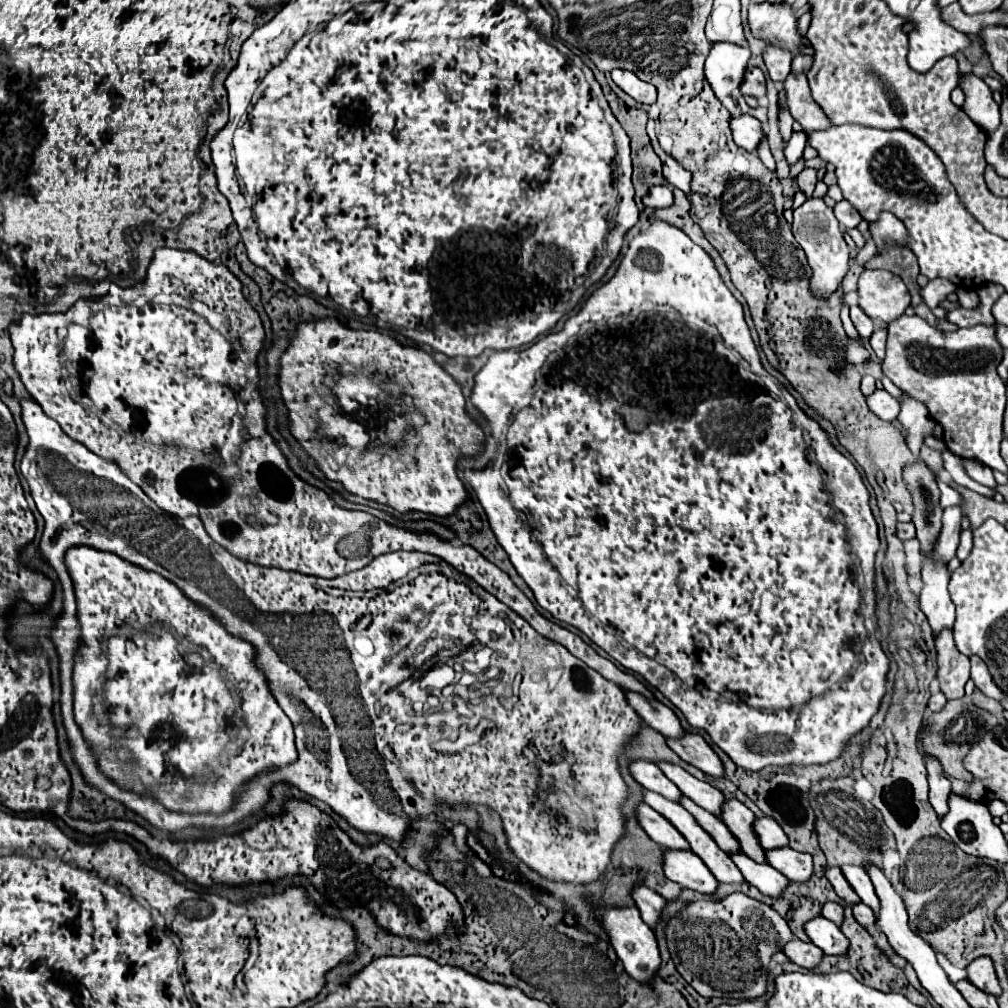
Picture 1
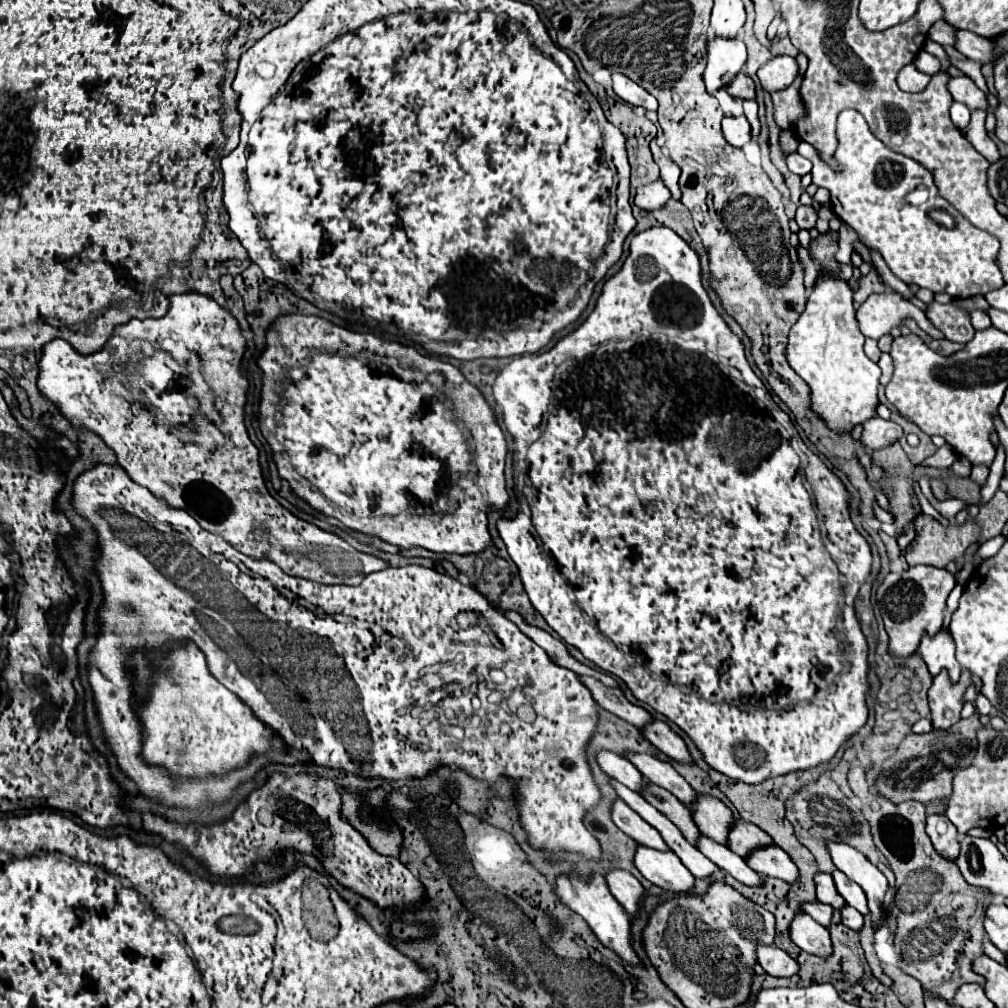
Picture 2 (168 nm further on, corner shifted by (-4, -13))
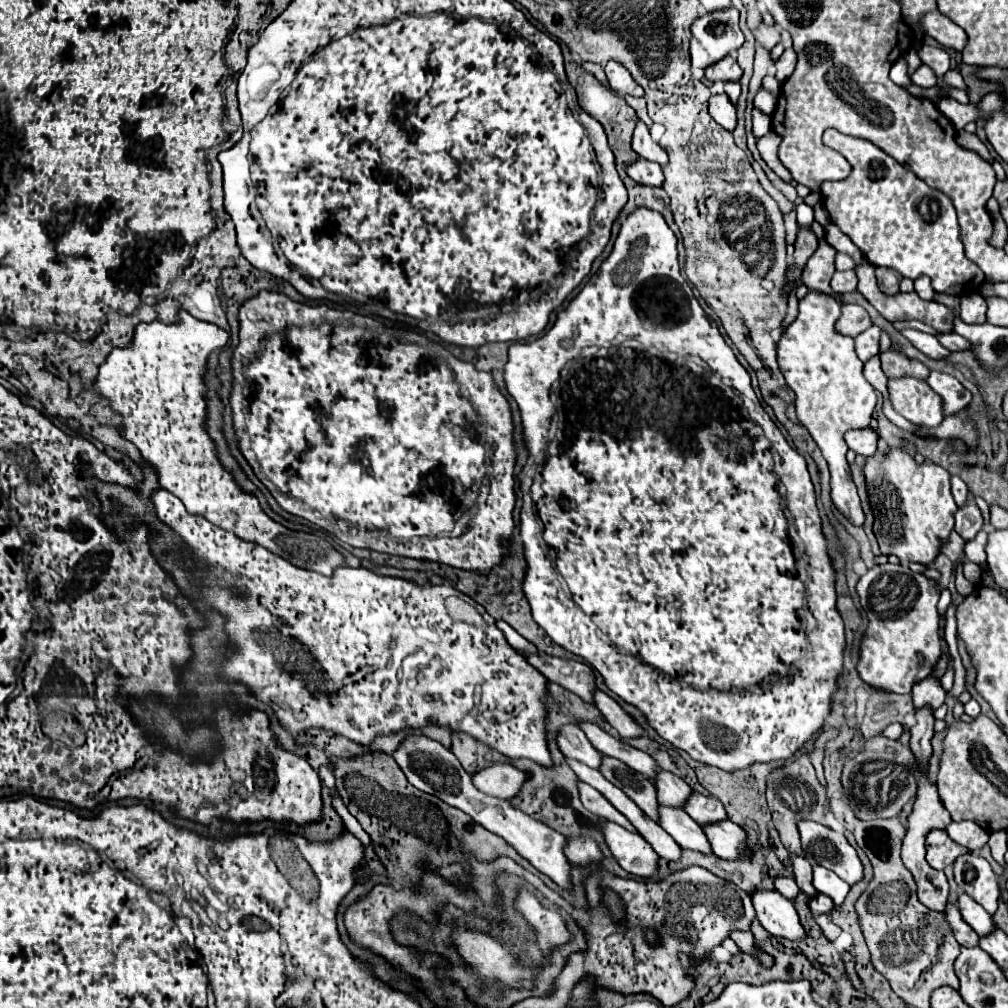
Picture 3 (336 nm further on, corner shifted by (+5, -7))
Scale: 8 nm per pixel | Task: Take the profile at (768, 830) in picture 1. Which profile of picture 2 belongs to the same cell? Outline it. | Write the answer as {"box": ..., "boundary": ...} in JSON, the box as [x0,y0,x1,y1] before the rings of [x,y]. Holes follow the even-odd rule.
{"box":[728,818,772,858],"boundary":[[[736,818],[736,822],[732,822],[730,826],[730,834],[728,834],[728,848],[734,850],[734,854],[746,858],[750,852],[754,852],[760,846],[772,844],[772,838],[766,836],[766,832],[762,832],[758,826]]]}

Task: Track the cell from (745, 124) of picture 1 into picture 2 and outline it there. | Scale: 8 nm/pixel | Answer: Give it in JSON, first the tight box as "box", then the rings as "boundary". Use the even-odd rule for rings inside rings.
{"box":[722,116,752,148],"boundary":[[[746,116],[724,118],[722,120],[722,132],[724,132],[726,140],[736,148],[742,148],[744,144],[748,144],[752,140],[752,132],[750,132],[750,124],[748,124]]]}

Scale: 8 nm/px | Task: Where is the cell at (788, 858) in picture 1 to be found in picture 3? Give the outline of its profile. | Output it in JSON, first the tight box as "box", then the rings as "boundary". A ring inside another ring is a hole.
{"box":[703,820,749,860],"boundary":[[[725,820],[721,824],[709,824],[703,830],[709,836],[709,844],[715,856],[723,860],[739,860],[741,856],[749,854],[747,832],[739,824]]]}

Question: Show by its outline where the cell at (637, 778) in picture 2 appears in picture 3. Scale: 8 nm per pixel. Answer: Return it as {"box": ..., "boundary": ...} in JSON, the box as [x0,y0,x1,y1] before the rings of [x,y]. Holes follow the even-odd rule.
{"box":[559,726,603,768],"boundary":[[[565,726],[559,734],[559,748],[567,758],[579,760],[591,768],[599,768],[603,754],[587,740],[585,732],[581,728]]]}

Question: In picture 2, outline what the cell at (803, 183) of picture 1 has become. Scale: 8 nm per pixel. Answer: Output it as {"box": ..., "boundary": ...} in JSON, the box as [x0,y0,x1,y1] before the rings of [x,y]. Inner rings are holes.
{"box":[796,206,818,230],"boundary":[[[798,206],[798,212],[796,212],[796,224],[802,228],[802,230],[812,230],[816,228],[816,220],[818,220],[818,214],[812,206]]]}

